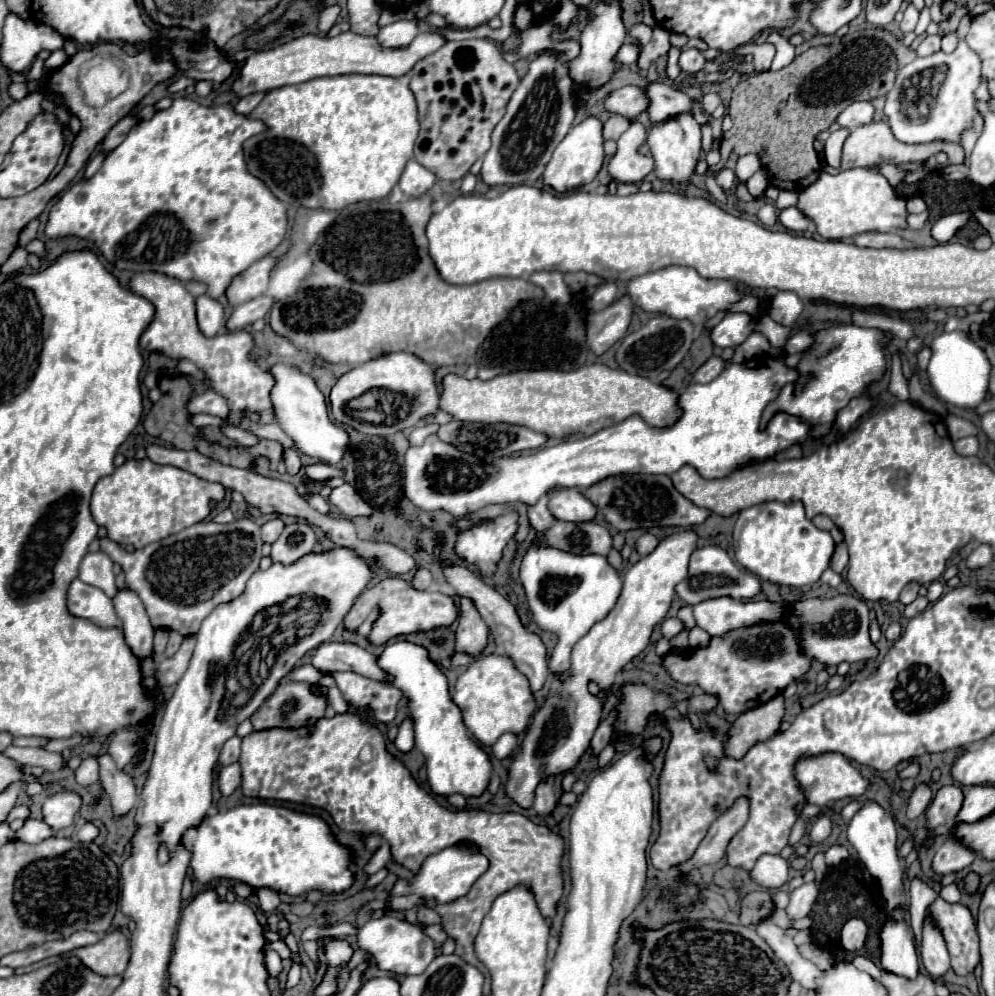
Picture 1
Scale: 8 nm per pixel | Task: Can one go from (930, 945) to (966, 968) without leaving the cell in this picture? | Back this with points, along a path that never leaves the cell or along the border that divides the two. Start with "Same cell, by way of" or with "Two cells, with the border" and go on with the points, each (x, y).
Two cells, with the border (931, 914), (935, 914), (935, 919), (939, 922), (941, 930), (944, 932), (945, 942), (947, 943), (947, 948), (949, 949), (951, 969)

